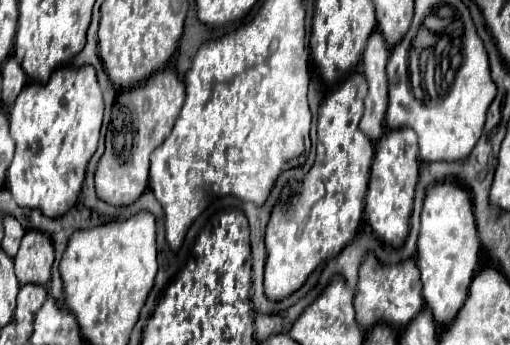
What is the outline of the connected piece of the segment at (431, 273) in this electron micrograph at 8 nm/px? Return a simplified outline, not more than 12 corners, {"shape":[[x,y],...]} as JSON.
{"shape":[[469,192],[423,198],[415,260],[425,306],[449,324],[481,244]]}

